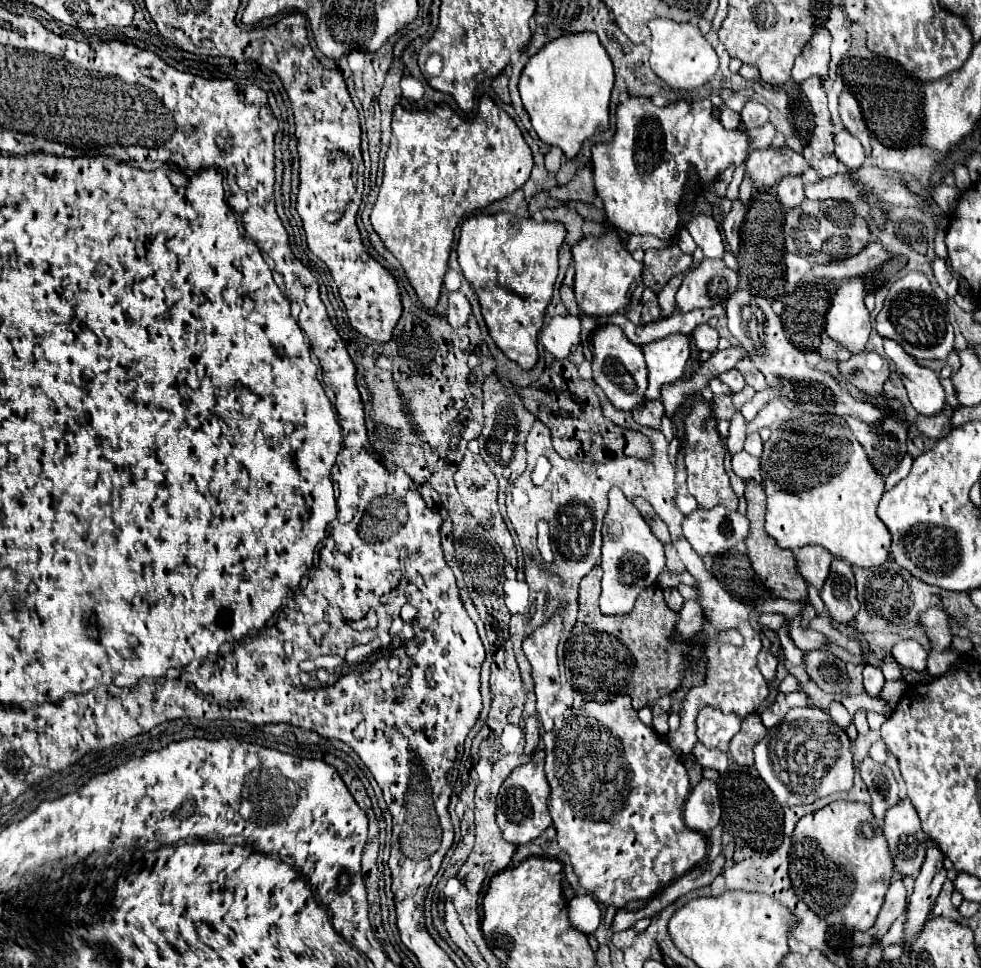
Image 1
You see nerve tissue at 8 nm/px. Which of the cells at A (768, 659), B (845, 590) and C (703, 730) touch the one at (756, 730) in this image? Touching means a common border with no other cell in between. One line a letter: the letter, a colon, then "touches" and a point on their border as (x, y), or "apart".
A: apart
B: apart
C: touches (733, 736)

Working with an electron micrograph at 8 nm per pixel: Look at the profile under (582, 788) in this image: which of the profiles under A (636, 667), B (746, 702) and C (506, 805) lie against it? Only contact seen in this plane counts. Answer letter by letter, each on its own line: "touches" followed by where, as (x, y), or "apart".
A: touches (614, 698)
B: touches (671, 748)
C: touches (549, 788)

